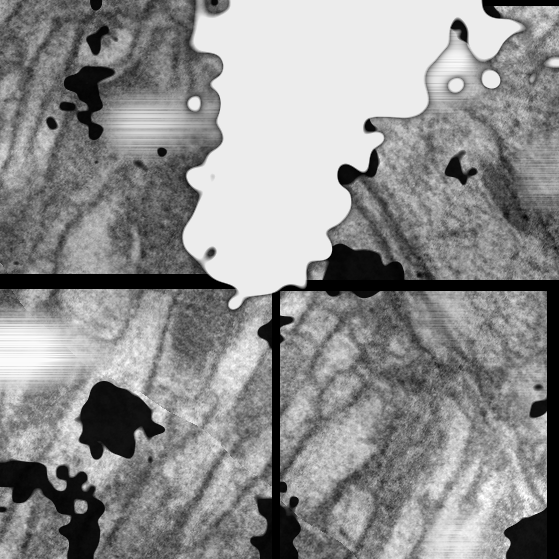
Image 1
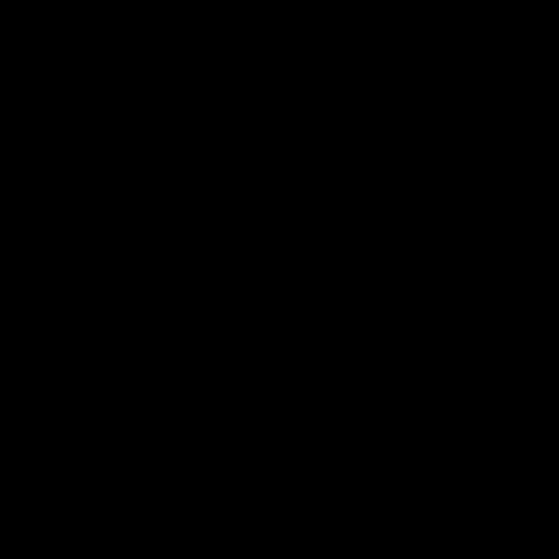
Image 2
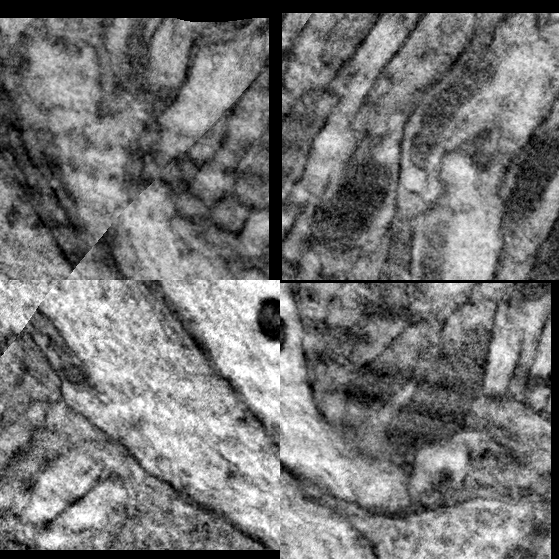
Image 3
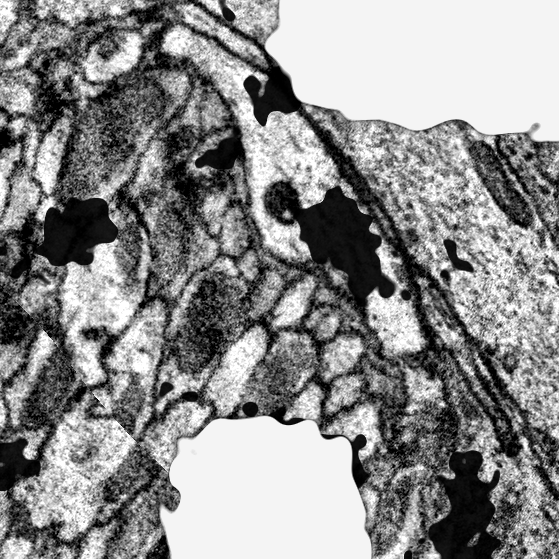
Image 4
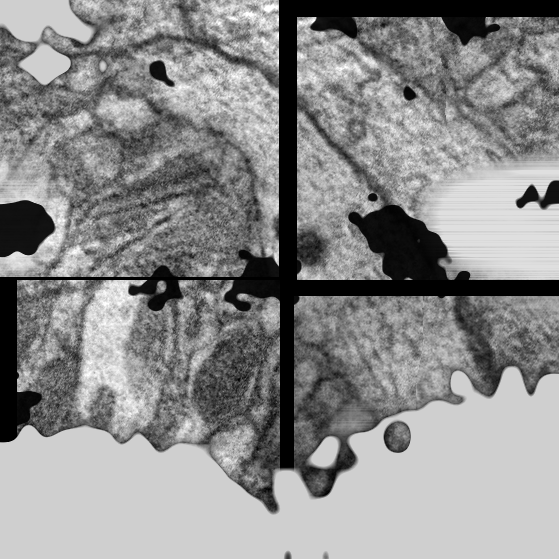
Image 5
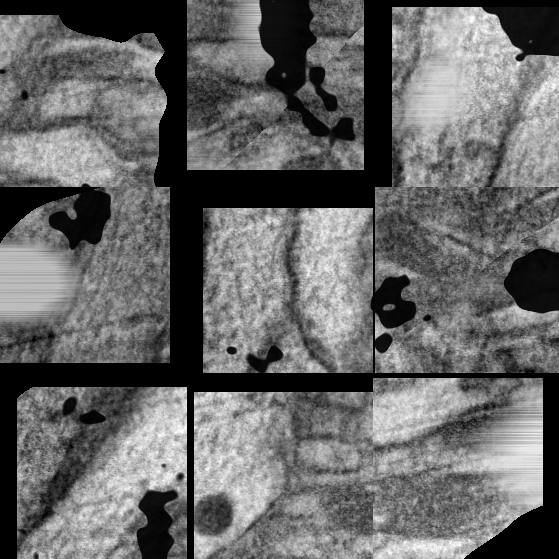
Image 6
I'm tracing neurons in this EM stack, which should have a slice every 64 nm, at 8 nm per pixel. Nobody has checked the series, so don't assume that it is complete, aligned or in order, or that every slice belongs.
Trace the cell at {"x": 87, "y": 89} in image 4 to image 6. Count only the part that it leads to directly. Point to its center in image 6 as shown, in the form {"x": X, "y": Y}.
{"x": 429, "y": 338}

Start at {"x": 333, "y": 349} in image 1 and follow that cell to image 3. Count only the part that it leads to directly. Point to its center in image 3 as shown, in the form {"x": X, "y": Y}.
{"x": 215, "y": 179}

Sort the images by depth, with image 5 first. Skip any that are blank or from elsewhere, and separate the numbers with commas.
5, 6, 3, 4, 1

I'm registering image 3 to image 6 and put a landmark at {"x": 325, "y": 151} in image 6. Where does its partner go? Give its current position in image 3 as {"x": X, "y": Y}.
{"x": 479, "y": 121}

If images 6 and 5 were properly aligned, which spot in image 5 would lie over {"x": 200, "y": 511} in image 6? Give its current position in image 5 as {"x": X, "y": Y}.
{"x": 320, "y": 237}

